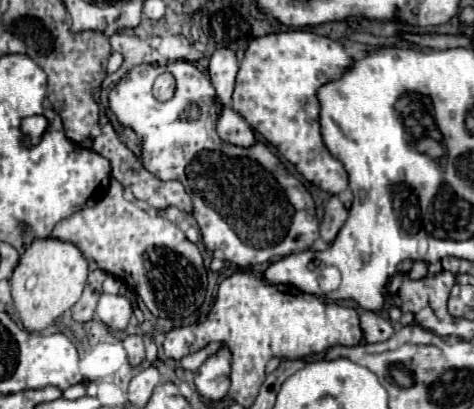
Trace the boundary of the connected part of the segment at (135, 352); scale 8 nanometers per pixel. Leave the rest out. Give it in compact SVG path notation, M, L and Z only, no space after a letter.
M127 335L127 337L123 339L123 347L125 347L125 351L127 351L127 357L129 357L131 367L141 365L141 361L145 359L143 339L141 339L139 335Z

